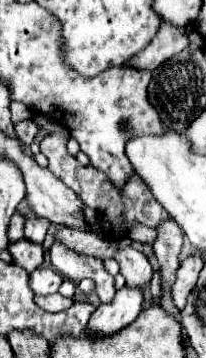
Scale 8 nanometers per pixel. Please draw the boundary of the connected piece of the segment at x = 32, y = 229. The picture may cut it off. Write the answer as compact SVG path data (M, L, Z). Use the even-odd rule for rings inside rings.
M41 217L29 219L29 221L25 221L25 237L31 239L31 241L35 241L35 243L43 243L49 225L51 223L47 219L41 219Z

